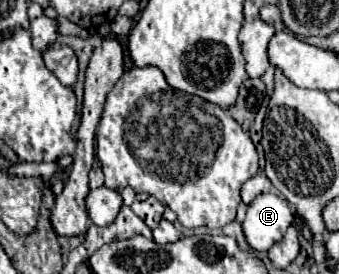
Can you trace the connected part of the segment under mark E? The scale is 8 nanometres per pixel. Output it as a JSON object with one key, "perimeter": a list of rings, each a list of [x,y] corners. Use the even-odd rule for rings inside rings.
{"perimeter":[[[278,193],[258,195],[246,211],[242,223],[248,245],[254,251],[268,251],[278,239],[286,235],[286,229],[294,221],[294,213],[288,201]]]}

